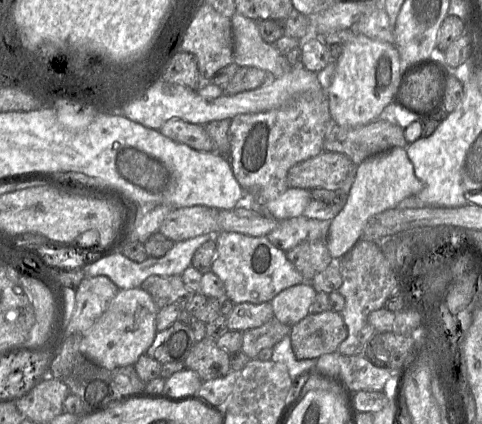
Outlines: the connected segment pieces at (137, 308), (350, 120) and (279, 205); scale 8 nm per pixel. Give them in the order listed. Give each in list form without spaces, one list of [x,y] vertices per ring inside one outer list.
[[[141,287],[119,290],[106,311],[90,329],[82,333],[81,353],[106,369],[135,364],[155,339],[158,310],[151,295]]]
[[[354,35],[354,38],[350,42],[343,45],[342,53],[336,62],[336,70],[334,73],[333,80],[327,89],[328,108],[332,122],[342,127],[357,127],[366,125],[370,122],[377,120],[382,111],[385,109],[385,107],[392,102],[394,92],[398,86],[399,80],[402,77],[404,69],[405,67],[401,69],[400,55],[394,43],[388,43],[388,42],[383,42],[381,40],[371,39],[364,35]]]
[[[289,187],[274,200],[263,204],[263,209],[276,220],[282,221],[302,215],[310,200],[310,190]]]

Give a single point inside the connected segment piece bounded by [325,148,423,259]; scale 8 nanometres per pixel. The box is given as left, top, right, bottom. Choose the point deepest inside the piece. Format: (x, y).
(381, 182)

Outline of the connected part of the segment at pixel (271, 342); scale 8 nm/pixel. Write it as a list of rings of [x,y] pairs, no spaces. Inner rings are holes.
[[[276,317],[264,325],[243,332],[242,351],[255,359],[262,349],[273,347],[286,335],[289,335],[291,326],[280,322]]]

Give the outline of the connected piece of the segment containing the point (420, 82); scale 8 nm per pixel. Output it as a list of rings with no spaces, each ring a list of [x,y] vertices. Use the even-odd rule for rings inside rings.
[[[434,65],[414,70],[403,82],[399,101],[410,110],[426,111],[438,100],[442,76]]]

